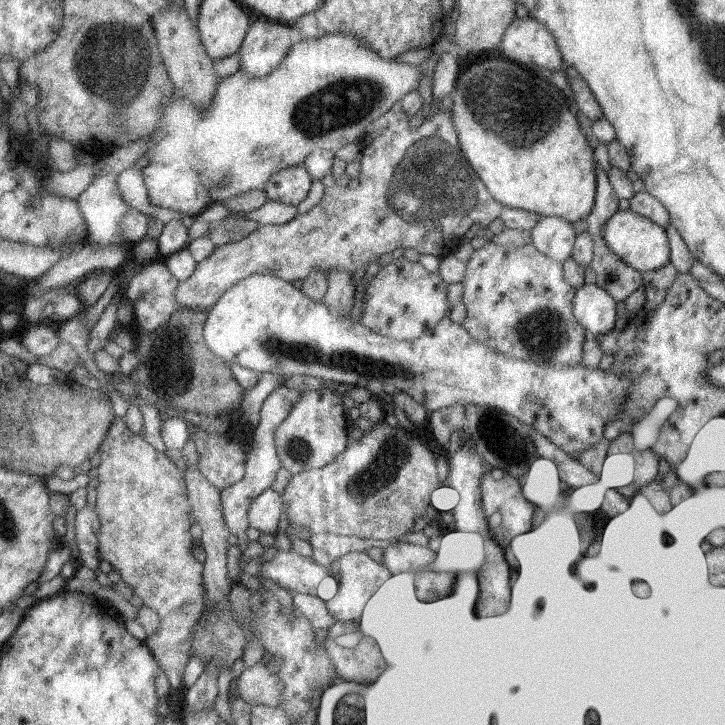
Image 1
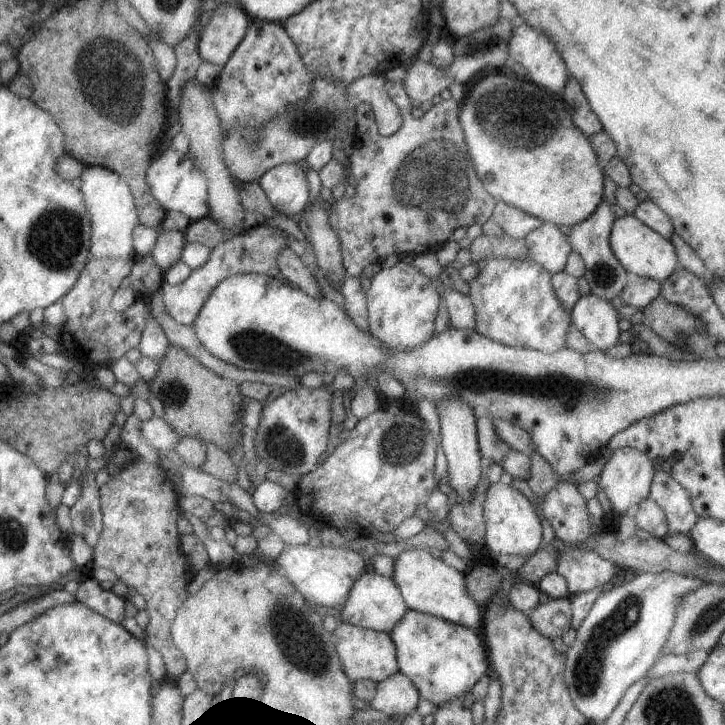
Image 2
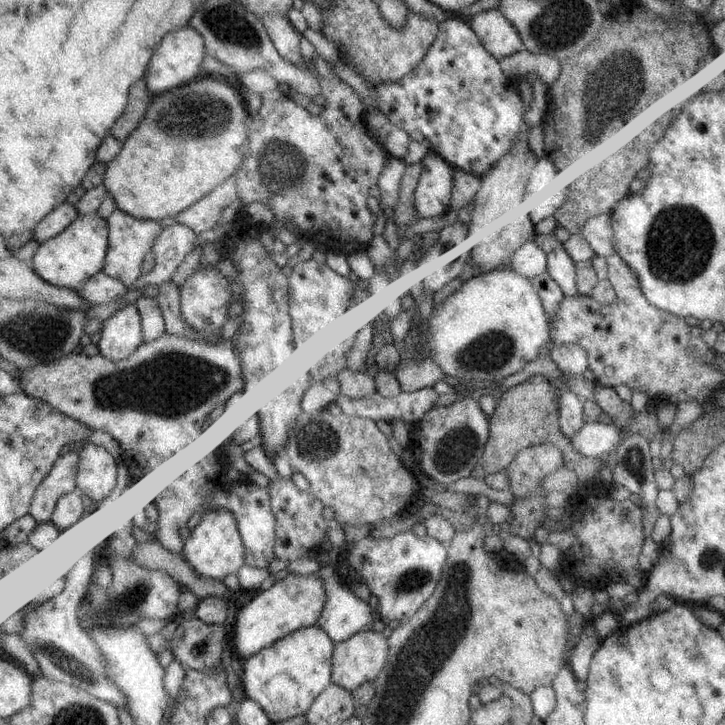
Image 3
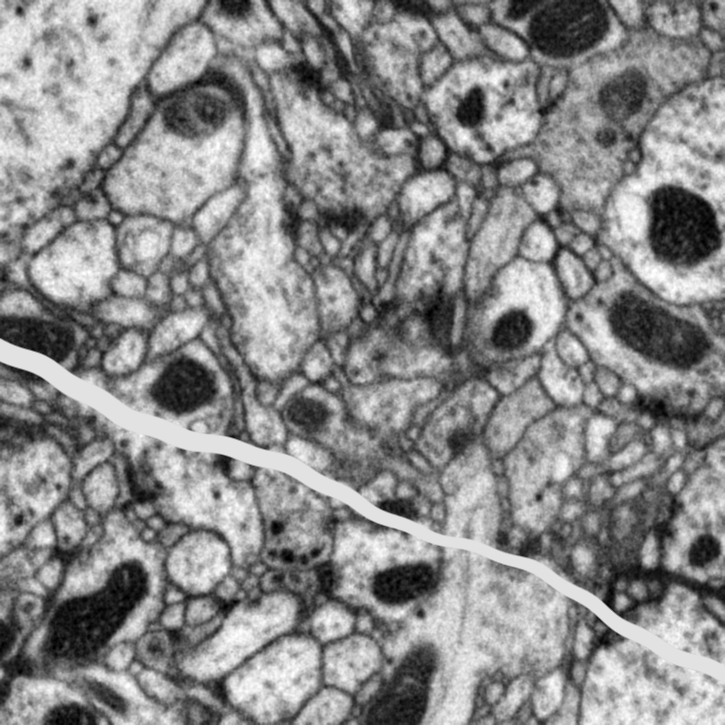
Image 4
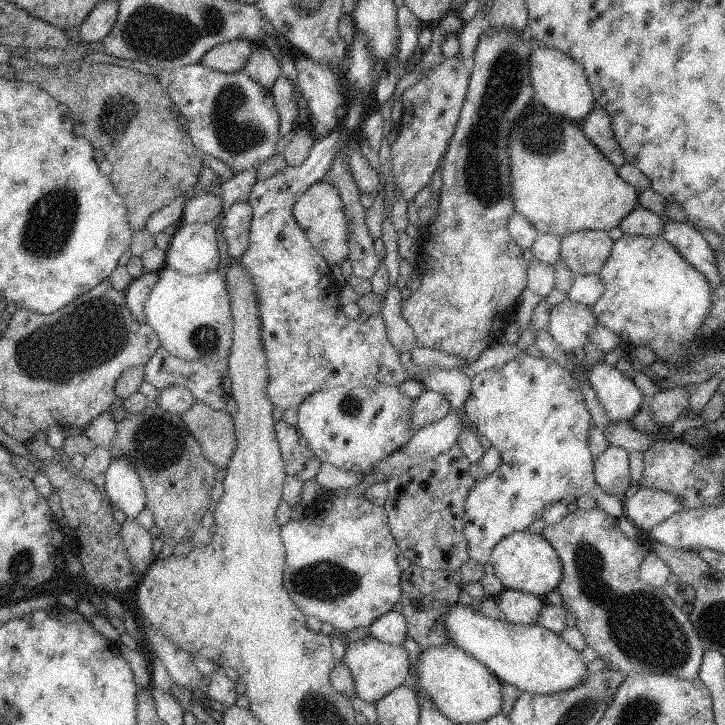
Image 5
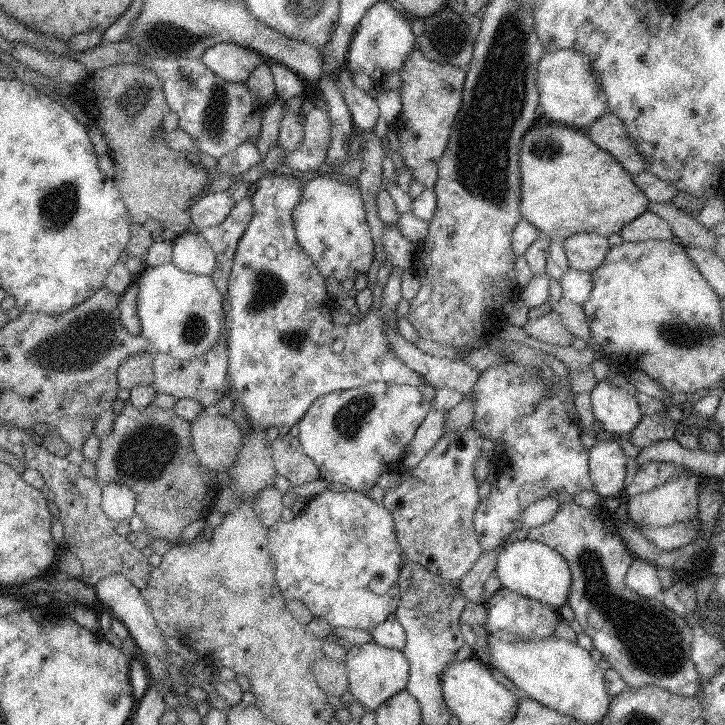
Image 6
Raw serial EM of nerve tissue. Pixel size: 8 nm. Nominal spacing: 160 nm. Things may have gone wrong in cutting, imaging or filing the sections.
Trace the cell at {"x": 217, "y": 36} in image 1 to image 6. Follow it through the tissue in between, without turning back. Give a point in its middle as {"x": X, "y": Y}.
{"x": 234, "y": 64}

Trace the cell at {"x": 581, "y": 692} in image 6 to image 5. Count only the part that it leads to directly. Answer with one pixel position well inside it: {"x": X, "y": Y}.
{"x": 528, "y": 657}

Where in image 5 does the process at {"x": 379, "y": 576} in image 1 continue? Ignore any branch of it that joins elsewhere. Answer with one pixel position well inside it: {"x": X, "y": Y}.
{"x": 391, "y": 628}

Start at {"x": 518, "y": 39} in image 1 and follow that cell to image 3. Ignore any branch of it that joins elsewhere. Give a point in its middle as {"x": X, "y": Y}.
{"x": 177, "y": 61}

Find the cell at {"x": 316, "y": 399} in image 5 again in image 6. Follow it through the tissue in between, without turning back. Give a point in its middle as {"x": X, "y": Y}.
{"x": 355, "y": 435}

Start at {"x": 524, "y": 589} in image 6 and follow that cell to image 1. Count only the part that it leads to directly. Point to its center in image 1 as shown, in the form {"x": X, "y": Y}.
{"x": 510, "y": 516}

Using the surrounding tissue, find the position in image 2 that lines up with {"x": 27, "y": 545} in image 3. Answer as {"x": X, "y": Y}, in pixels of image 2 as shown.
{"x": 689, "y": 556}

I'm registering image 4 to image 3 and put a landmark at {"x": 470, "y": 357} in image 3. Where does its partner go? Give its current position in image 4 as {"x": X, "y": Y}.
{"x": 473, "y": 338}

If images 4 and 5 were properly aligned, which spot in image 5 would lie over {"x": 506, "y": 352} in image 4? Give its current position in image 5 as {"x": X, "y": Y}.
{"x": 225, "y": 366}

